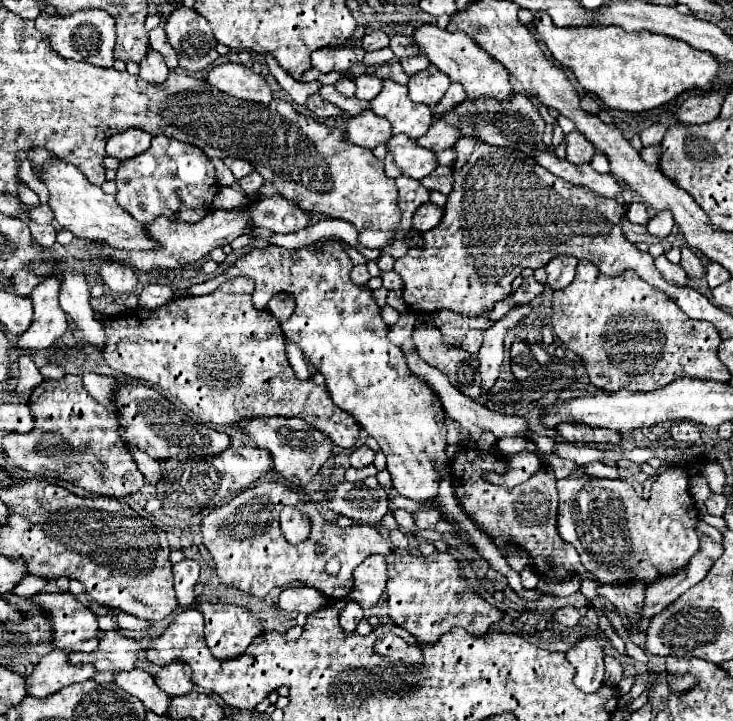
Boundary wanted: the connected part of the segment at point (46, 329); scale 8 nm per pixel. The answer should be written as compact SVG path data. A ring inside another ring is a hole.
M49 276L33 290L33 322L17 336L17 348L43 350L67 332L67 316L59 306L59 286L61 276Z

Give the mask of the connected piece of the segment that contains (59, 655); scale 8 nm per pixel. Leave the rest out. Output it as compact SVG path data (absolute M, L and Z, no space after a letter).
M53 650L43 656L33 672L25 678L27 694L33 698L45 698L49 694L59 692L61 688L77 682L85 682L93 678L95 668L91 664L69 664L67 654L61 650Z

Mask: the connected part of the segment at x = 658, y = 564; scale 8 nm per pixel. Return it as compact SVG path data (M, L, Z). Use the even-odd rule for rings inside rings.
M667 468L657 474L651 486L651 498L644 500L635 494L635 488L623 480L607 480L607 478L563 478L557 482L559 490L559 536L573 544L581 556L581 564L587 572L597 576L597 584L621 584L621 580L633 580L633 576L641 576L645 584L655 580L659 574L675 572L683 568L689 558L699 550L697 536L697 506L689 494L689 476L683 468Z

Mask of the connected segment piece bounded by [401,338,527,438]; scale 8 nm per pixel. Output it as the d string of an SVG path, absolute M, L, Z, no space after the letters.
M407 338L407 340L401 344L401 350L403 350L403 354L405 354L407 368L409 368L415 376L419 376L423 382L427 382L427 384L431 386L431 390L437 394L437 398L439 398L439 402L441 402L445 414L447 414L449 418L453 418L455 422L459 422L459 424L461 424L473 438L479 438L483 432L493 432L497 438L507 436L507 434L509 434L509 436L523 436L523 438L525 438L525 430L527 430L527 422L525 422L525 418L521 418L521 416L497 414L497 412L493 414L493 410L485 408L481 402L471 400L469 396L461 394L457 388L451 386L451 382L447 380L447 376L445 376L443 372L437 372L437 368L431 368L429 364L425 364L425 362L419 358L417 344L415 344L413 338Z

